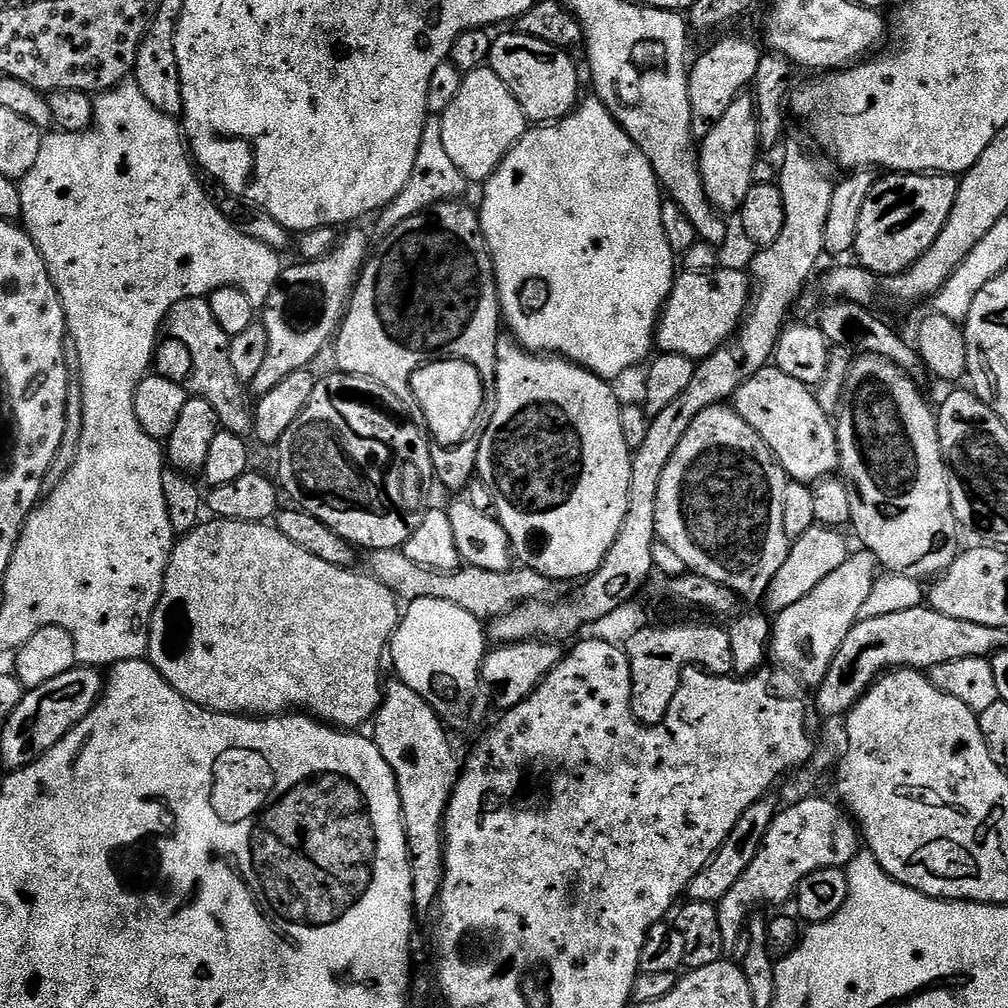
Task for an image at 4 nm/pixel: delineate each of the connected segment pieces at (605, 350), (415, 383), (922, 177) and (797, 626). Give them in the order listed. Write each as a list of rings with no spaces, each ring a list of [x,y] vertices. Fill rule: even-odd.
[[[595,98],[586,100],[565,120],[557,120],[547,126],[536,126],[524,133],[496,167],[492,177],[483,181],[484,201],[478,204],[478,215],[480,232],[496,271],[500,315],[507,331],[508,328],[512,331],[511,339],[529,354],[551,354],[553,357],[569,360],[572,364],[588,369],[595,376],[602,376],[612,382],[624,370],[643,365],[649,359],[648,351],[653,351],[654,348],[656,325],[664,304],[668,301],[668,295],[672,293],[672,283],[678,275],[678,256],[670,250],[670,242],[666,242],[666,230],[662,230],[662,189],[646,154],[638,150],[630,134],[622,130],[620,123],[612,117],[602,101]]]
[[[437,360],[412,372],[409,391],[418,402],[439,447],[452,447],[471,435],[470,430],[484,402],[482,380],[482,373],[473,364],[461,360]]]
[[[902,172],[881,175],[866,202],[862,202],[854,249],[854,256],[860,259],[857,261],[880,278],[896,276],[918,262],[918,258],[934,246],[934,238],[942,234],[946,218],[950,218],[957,183],[956,176],[943,174]]]
[[[867,550],[859,551],[853,551],[848,560],[834,570],[834,574],[822,578],[806,598],[775,613],[771,621],[770,664],[809,690],[820,687],[826,670],[830,670],[830,662],[834,662],[834,654],[838,654],[838,646],[842,646],[846,634],[850,634],[856,621],[861,619],[862,605],[876,581],[878,565],[874,554]]]

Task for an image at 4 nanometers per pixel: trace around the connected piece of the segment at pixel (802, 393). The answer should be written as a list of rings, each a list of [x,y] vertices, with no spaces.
[[[767,366],[758,370],[754,378],[742,382],[734,397],[736,413],[766,442],[776,461],[784,467],[784,475],[809,486],[831,477],[840,466],[833,417],[828,417],[827,410],[820,405],[821,397],[812,392],[815,391],[798,382],[798,378],[790,378],[780,368]]]

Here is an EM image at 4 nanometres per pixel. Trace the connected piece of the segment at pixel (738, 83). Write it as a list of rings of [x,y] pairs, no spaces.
[[[726,36],[718,41],[709,52],[695,57],[688,73],[688,89],[690,90],[690,114],[692,115],[692,135],[703,138],[711,128],[730,110],[730,102],[745,95],[744,88],[755,81],[758,74],[758,62],[762,49],[752,40],[744,36]]]

